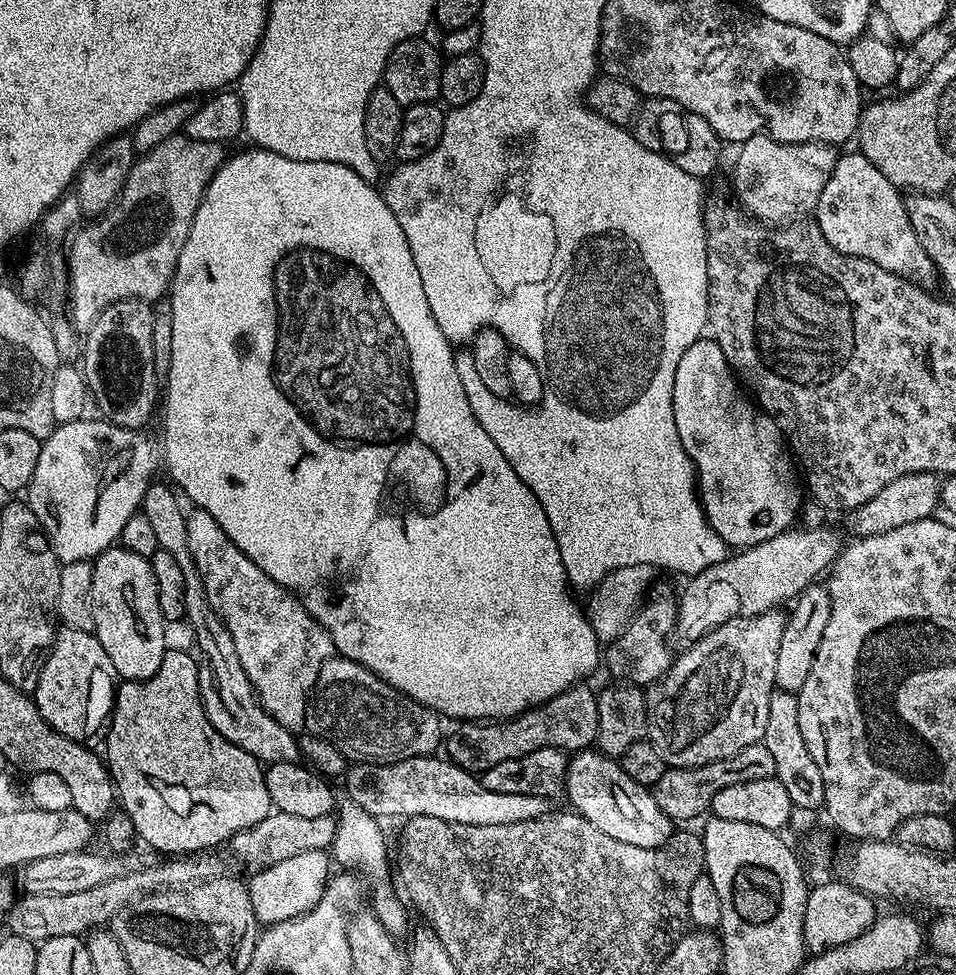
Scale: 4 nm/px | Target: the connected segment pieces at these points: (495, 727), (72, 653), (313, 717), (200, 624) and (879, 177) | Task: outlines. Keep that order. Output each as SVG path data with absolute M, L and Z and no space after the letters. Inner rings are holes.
M581 682L574 688L567 688L546 703L528 708L510 720L457 723L453 727L456 729L446 736L447 759L467 772L482 774L490 770L490 766L498 766L498 762L522 758L534 754L534 750L556 748L565 754L575 754L591 749L598 734L598 702L597 693L591 692L588 686Z
M61 627L46 658L46 666L42 666L42 678L38 678L34 693L42 718L66 738L91 741L91 736L109 723L116 698L117 685L112 684L115 676L110 657L102 650L102 642L98 642L95 632Z
M334 654L322 666L322 670L318 670L318 678L314 682L312 692L308 696L308 705L306 706L306 722L304 723L307 735L317 736L318 738L326 738L330 742L334 742L334 746L338 746L338 750L342 750L342 754L349 761L363 762L366 764L393 764L399 760L406 758L414 758L415 756L430 756L437 751L436 747L441 747L442 732L440 736L441 717L437 713L431 712L426 706L422 706L417 700L412 700L406 694L397 692L391 688L386 682L382 682L382 678L378 678L370 670L366 670L366 666L362 666L358 662L348 660L346 657Z
M153 482L148 485L142 515L151 523L154 535L158 538L160 551L170 554L170 558L177 560L178 567L182 569L182 574L186 578L184 615L186 624L192 627L192 636L196 639L195 651L198 653L200 666L198 686L206 718L210 726L214 726L214 730L222 734L222 738L246 750L246 754L260 761L261 765L267 766L278 762L297 763L301 759L299 739L293 732L286 730L286 726L278 726L278 722L274 722L274 718L266 714L266 710L256 699L250 678L246 678L246 670L242 670L242 662L238 662L238 650L234 650L234 640L230 638L230 632L226 630L222 618L214 614L206 598L202 578L194 566L194 558L190 558L190 546L186 546L186 512L185 509L180 509L181 497L167 483L165 484Z
M852 150L845 156L844 153L837 155L834 170L828 175L826 186L816 203L814 223L822 230L826 242L830 242L830 246L834 246L834 250L842 254L874 262L882 266L882 270L890 270L894 274L907 276L908 279L917 282L928 282L924 280L934 276L932 259L926 254L926 250L922 250L910 226L901 189L891 184L886 174L882 174L882 170L878 170L878 166L874 166L874 162L870 162L870 158L866 158L859 150Z

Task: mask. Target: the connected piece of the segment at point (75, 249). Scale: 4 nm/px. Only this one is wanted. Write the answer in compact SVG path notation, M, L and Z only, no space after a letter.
M183 134L171 136L169 140L154 146L154 150L143 153L137 159L119 196L116 197L115 204L95 222L85 223L71 237L72 249L66 255L66 296L72 299L70 321L77 333L89 332L102 310L109 308L115 300L155 302L171 289L172 277L175 276L178 266L178 254L182 254L182 246L186 246L194 214L204 201L208 183L223 166L225 159L225 145L192 140Z

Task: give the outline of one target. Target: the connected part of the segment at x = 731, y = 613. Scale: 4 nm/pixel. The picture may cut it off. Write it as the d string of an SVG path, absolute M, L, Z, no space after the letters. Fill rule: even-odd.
M787 528L782 534L774 534L774 538L766 538L766 542L758 542L758 546L739 549L735 554L729 554L722 562L702 570L698 575L687 581L688 585L678 596L676 610L675 639L684 640L685 645L700 640L707 632L712 632L727 620L757 616L763 612L779 609L780 604L787 605L795 601L800 593L821 579L820 572L827 573L836 562L836 557L842 551L842 539L832 528Z

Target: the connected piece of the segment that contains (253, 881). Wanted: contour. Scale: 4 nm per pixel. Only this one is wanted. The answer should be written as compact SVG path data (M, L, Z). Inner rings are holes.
M306 850L304 854L294 854L294 858L285 858L283 862L274 862L274 866L262 869L261 872L253 872L247 877L248 893L250 894L250 906L254 906L254 914L261 925L286 922L290 918L298 918L306 914L323 898L329 887L328 864L329 853L325 850Z

